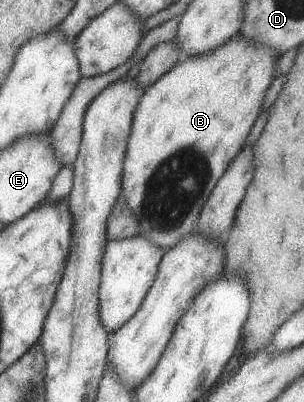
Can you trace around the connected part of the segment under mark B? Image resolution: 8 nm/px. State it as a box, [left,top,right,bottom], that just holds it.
[121,34,279,251]

